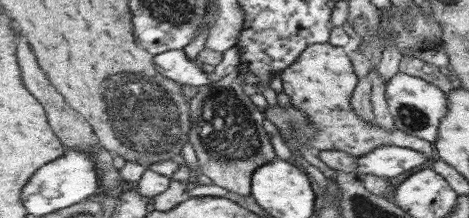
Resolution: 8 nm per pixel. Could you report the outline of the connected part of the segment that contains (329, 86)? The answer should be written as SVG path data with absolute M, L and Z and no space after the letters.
M313 44L309 45L295 63L291 63L287 69L283 69L279 75L281 79L282 92L289 97L289 105L303 109L309 114L309 120L313 122L313 126L320 131L317 138L312 139L310 143L314 146L317 151L343 151L350 155L371 154L375 149L382 146L400 146L415 149L421 151L427 156L436 157L435 145L431 144L426 139L414 137L409 133L401 132L401 129L396 128L391 132L385 131L378 122L367 123L363 121L361 116L357 115L356 110L353 107L352 97L356 92L357 85L359 85L358 75L354 68L352 57L347 55L343 51L343 46L338 47L330 44Z

